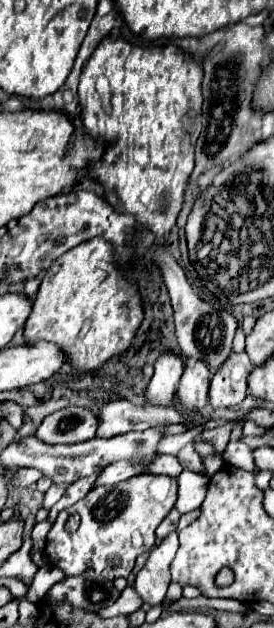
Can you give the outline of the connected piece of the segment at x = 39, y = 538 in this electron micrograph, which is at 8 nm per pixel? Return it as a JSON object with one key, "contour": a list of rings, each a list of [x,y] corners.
{"contour":[[[48,520],[37,523],[32,530],[33,547],[31,554],[42,550],[45,547],[46,536],[53,524]]]}

